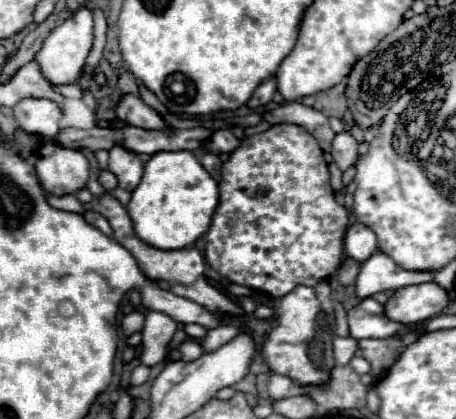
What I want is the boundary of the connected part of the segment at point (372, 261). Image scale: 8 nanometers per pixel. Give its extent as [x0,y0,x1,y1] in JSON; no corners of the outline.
[355,251,433,299]

